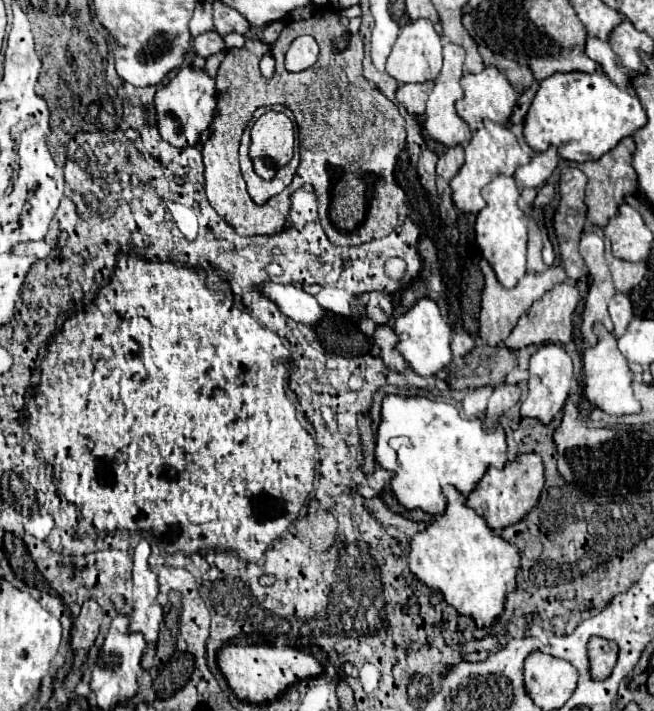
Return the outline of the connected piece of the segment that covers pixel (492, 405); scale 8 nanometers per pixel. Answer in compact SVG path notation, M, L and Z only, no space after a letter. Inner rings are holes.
M503 383L493 389L487 405L487 415L485 415L485 425L493 427L501 415L505 415L517 401L519 401L519 387Z

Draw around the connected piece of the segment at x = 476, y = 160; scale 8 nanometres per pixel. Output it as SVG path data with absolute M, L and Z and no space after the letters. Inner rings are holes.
M485 121L483 127L473 133L469 145L465 147L465 163L459 169L459 175L455 175L455 179L451 179L453 205L463 213L479 213L485 207L485 201L481 197L481 189L495 175L499 175L499 173L513 175L519 165L525 165L529 161L531 161L531 157L523 153L523 149L519 147L515 135L505 125L497 125L493 121Z

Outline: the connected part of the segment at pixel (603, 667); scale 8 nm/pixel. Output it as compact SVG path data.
M591 637L591 643L587 643L591 679L595 679L595 681L607 679L617 663L617 653L619 653L619 647L613 641L607 641L601 637Z

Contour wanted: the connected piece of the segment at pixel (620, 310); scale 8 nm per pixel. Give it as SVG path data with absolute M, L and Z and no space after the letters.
M615 293L615 297L609 301L609 315L611 315L613 325L615 325L613 335L615 337L623 335L627 325L633 319L633 307L631 307L631 301L625 293Z

